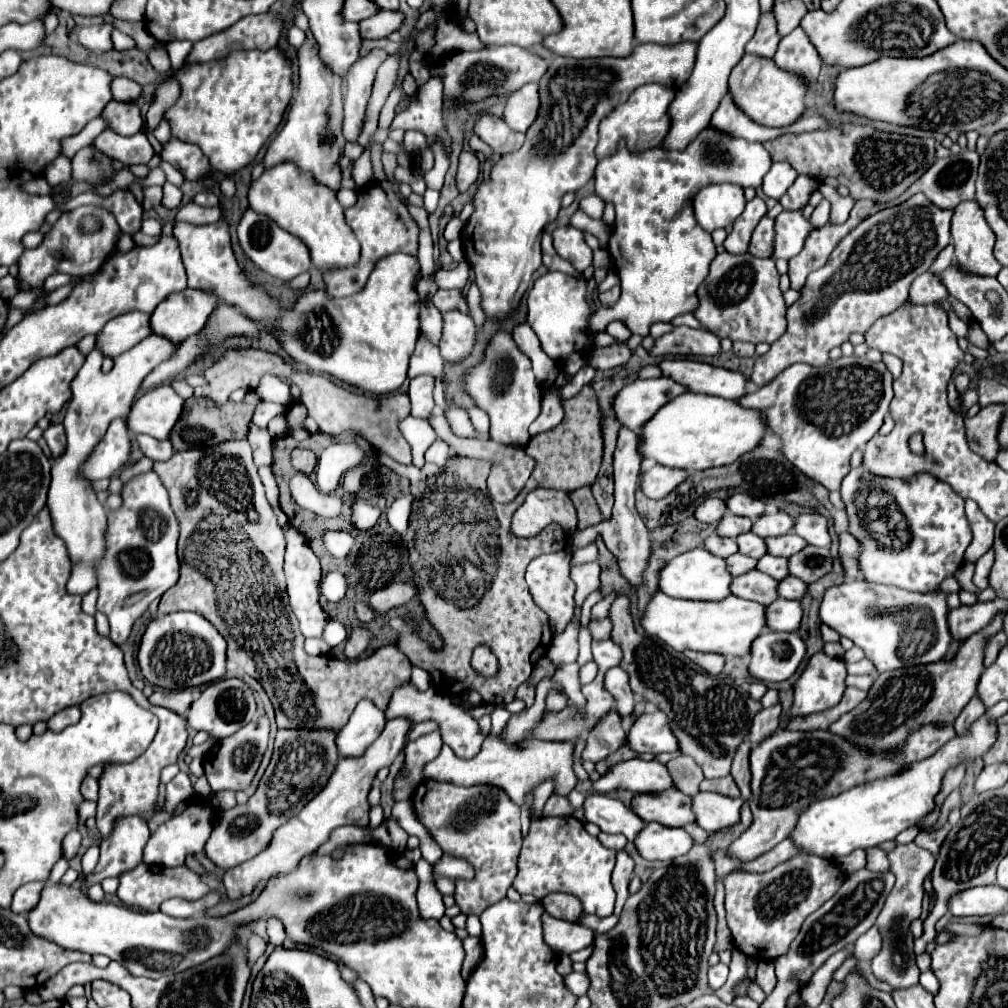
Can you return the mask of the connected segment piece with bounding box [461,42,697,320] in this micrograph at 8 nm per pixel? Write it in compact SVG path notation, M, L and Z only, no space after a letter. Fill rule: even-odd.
M681 42L673 46L659 44L637 44L627 58L593 58L593 60L575 60L555 56L539 82L539 100L541 108L537 120L529 126L525 134L525 144L517 152L503 154L491 168L489 182L479 184L473 202L473 214L467 220L461 242L467 254L467 262L475 274L475 282L481 290L481 308L487 318L505 320L521 304L523 294L529 290L533 272L541 266L541 232L547 224L555 222L561 208L561 198L565 192L575 192L583 188L595 172L595 144L597 144L597 126L603 116L607 116L617 104L623 104L629 94L643 84L661 84L665 88L679 88L691 76L695 64L697 44Z

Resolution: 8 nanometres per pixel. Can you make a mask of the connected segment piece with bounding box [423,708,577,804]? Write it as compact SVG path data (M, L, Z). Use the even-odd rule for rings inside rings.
M498 708L491 712L491 734L483 742L481 752L475 758L463 760L453 754L449 746L443 744L443 748L437 758L429 764L423 766L423 780L441 780L441 782L451 782L459 786L473 786L473 784L495 784L497 788L505 790L507 796L515 802L521 804L525 794L533 792L535 786L539 786L545 778L555 778L555 792L561 796L567 796L575 782L577 776L573 774L573 744L569 742L541 742L535 738L523 740L519 746L507 746L499 740L499 734L505 728L511 714L503 708Z

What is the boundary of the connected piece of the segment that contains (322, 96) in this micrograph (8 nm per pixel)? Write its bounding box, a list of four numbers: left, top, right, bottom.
[263,32,345,192]

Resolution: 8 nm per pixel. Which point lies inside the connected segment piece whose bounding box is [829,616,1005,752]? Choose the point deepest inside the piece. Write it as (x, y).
(900, 701)

